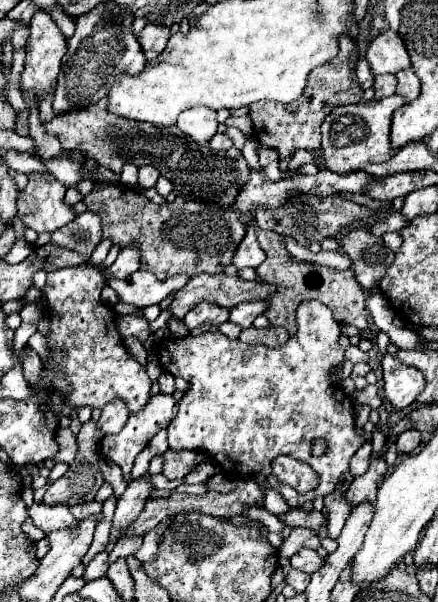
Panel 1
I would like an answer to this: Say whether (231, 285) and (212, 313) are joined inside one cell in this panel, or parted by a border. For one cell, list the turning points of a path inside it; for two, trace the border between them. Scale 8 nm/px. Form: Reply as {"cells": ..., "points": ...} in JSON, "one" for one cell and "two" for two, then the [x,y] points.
{"cells":"two","points":[[183,320],[184,316],[192,308],[200,304],[200,302],[213,302],[222,308],[229,309]]}

